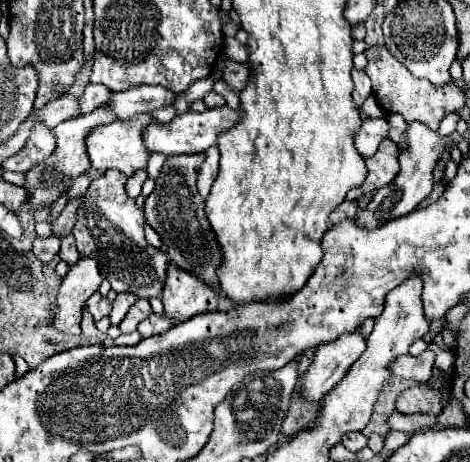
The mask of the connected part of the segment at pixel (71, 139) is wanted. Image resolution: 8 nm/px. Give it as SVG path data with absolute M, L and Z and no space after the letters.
M101 106L101 108L95 108L93 112L89 114L83 114L83 116L77 116L73 120L65 120L61 122L57 128L55 128L55 134L57 134L57 148L53 152L53 156L49 156L49 160L45 164L39 164L37 168L29 170L25 174L25 180L27 180L27 188L33 192L33 198L29 200L31 202L31 208L39 208L43 206L45 202L55 202L63 192L69 190L69 186L73 184L73 180L87 172L91 168L91 160L89 160L89 154L87 154L87 148L85 148L85 138L89 136L89 132L93 132L95 128L99 126L105 126L105 124L111 124L111 122L117 122L119 118L111 112L109 106Z

